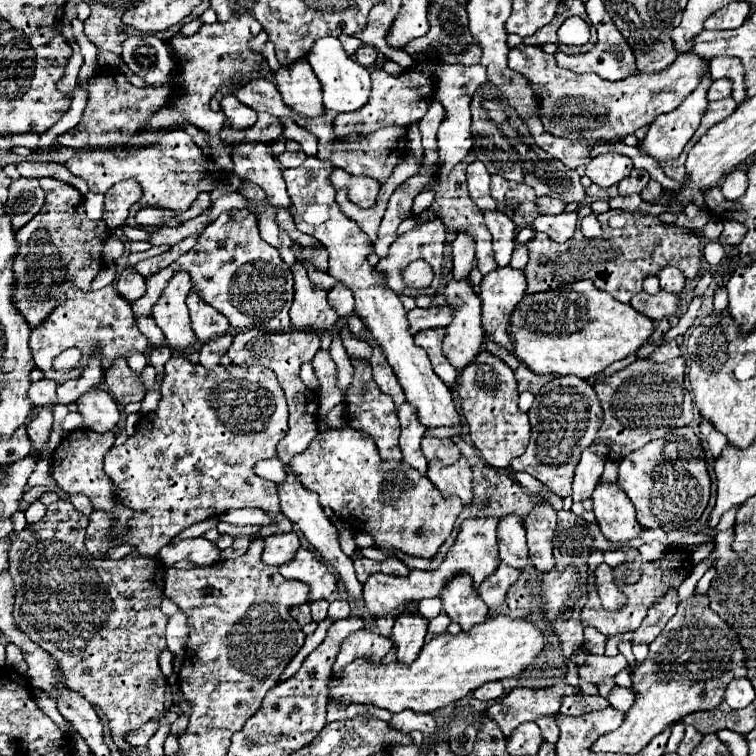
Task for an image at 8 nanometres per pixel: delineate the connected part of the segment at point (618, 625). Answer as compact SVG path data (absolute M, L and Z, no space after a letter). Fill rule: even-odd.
M670 551L668 557L662 557L658 561L650 561L650 563L626 563L622 567L616 567L614 569L614 577L618 577L618 587L626 593L628 601L622 609L614 611L614 613L608 613L602 609L602 603L598 599L598 593L596 593L596 585L594 585L594 577L590 577L590 593L588 593L588 603L584 605L582 613L580 613L580 619L584 625L592 625L596 627L600 633L604 635L618 635L618 633L628 633L628 631L636 631L642 623L642 619L646 617L646 611L648 607L654 603L654 599L662 593L666 593L668 587L678 587L692 571L692 561L690 561L690 555L684 553L684 551ZM626 569L636 569L640 571L640 579L636 583L626 583Z

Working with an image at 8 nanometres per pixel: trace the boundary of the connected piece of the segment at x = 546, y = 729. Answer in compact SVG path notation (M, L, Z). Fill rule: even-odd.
M540 717L540 719L536 721L536 725L542 729L544 741L548 741L548 743L552 743L552 745L558 741L560 733L558 733L558 725L556 725L554 717Z

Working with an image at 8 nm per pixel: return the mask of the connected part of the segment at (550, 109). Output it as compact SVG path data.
M516 45L510 49L508 53L508 67L522 73L534 87L534 91L538 93L540 97L540 115L542 115L542 123L544 123L544 129L552 135L562 135L562 137L568 137L568 139L580 139L586 137L586 139L612 139L612 137L626 137L630 133L634 133L636 129L640 129L642 125L650 125L658 115L662 113L668 113L672 109L676 109L694 89L696 89L696 83L700 83L700 77L708 71L708 63L702 59L702 57L696 57L694 53L682 53L678 55L676 59L676 65L672 63L666 71L660 71L660 73L654 73L654 75L648 75L648 73L636 73L624 81L604 81L602 77L598 75L592 75L592 73L584 73L584 75L578 75L578 73L572 73L568 69L560 69L556 65L556 59L554 55L548 55L546 51L542 51L540 45Z

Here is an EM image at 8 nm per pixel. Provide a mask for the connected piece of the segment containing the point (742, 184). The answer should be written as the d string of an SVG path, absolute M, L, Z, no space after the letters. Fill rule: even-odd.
M732 171L724 177L720 189L722 189L722 195L728 199L728 201L736 201L740 199L744 193L746 193L746 187L748 187L748 181L746 181L746 173L744 171Z

